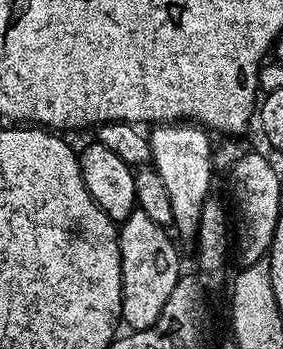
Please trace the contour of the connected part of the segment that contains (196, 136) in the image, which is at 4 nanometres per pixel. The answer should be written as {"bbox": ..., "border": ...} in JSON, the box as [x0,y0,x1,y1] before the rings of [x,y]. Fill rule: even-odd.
{"bbox":[148,122,215,241],"border":[[[166,122],[158,124],[148,133],[149,154],[153,171],[163,178],[163,186],[167,186],[167,195],[171,197],[171,214],[173,215],[172,227],[177,228],[176,235],[192,241],[199,230],[199,222],[203,214],[203,206],[210,199],[209,187],[213,184],[215,169],[211,161],[211,136],[204,127],[193,122]]]}

